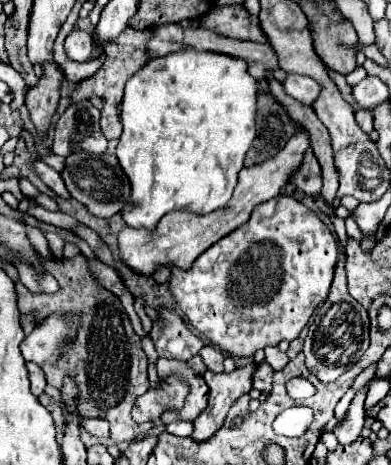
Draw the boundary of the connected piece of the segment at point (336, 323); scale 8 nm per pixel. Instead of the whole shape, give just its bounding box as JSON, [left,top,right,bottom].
[303,241,369,383]

